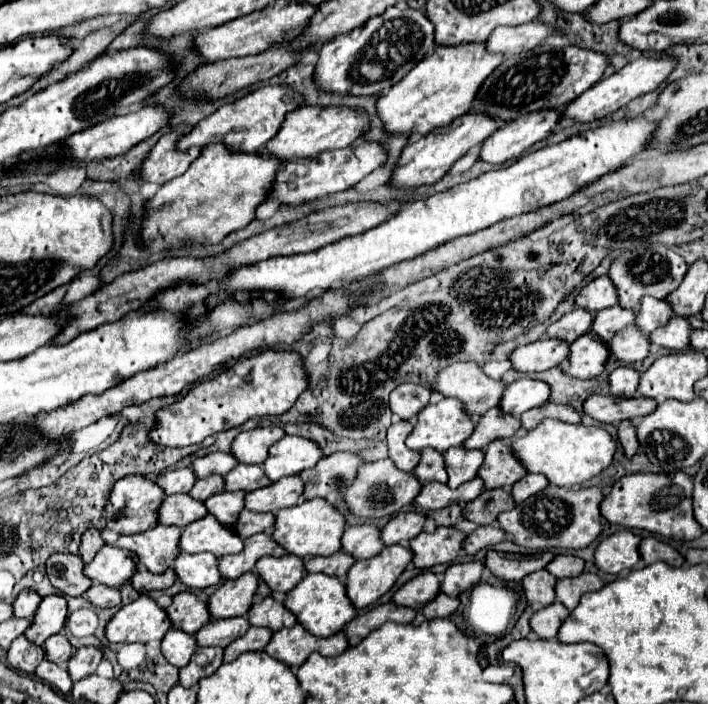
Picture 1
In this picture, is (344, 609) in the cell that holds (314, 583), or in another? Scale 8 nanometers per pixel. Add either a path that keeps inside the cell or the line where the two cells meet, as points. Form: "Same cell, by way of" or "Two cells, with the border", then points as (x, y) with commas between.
Same cell, by way of (335, 588)

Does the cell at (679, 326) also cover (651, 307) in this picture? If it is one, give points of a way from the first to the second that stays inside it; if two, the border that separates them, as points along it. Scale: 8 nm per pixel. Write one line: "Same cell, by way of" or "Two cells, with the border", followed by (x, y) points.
Two cells, with the border (649, 335), (652, 332), (654, 332), (654, 330), (657, 330), (659, 327), (665, 326), (668, 322), (670, 322), (670, 320), (675, 315)

